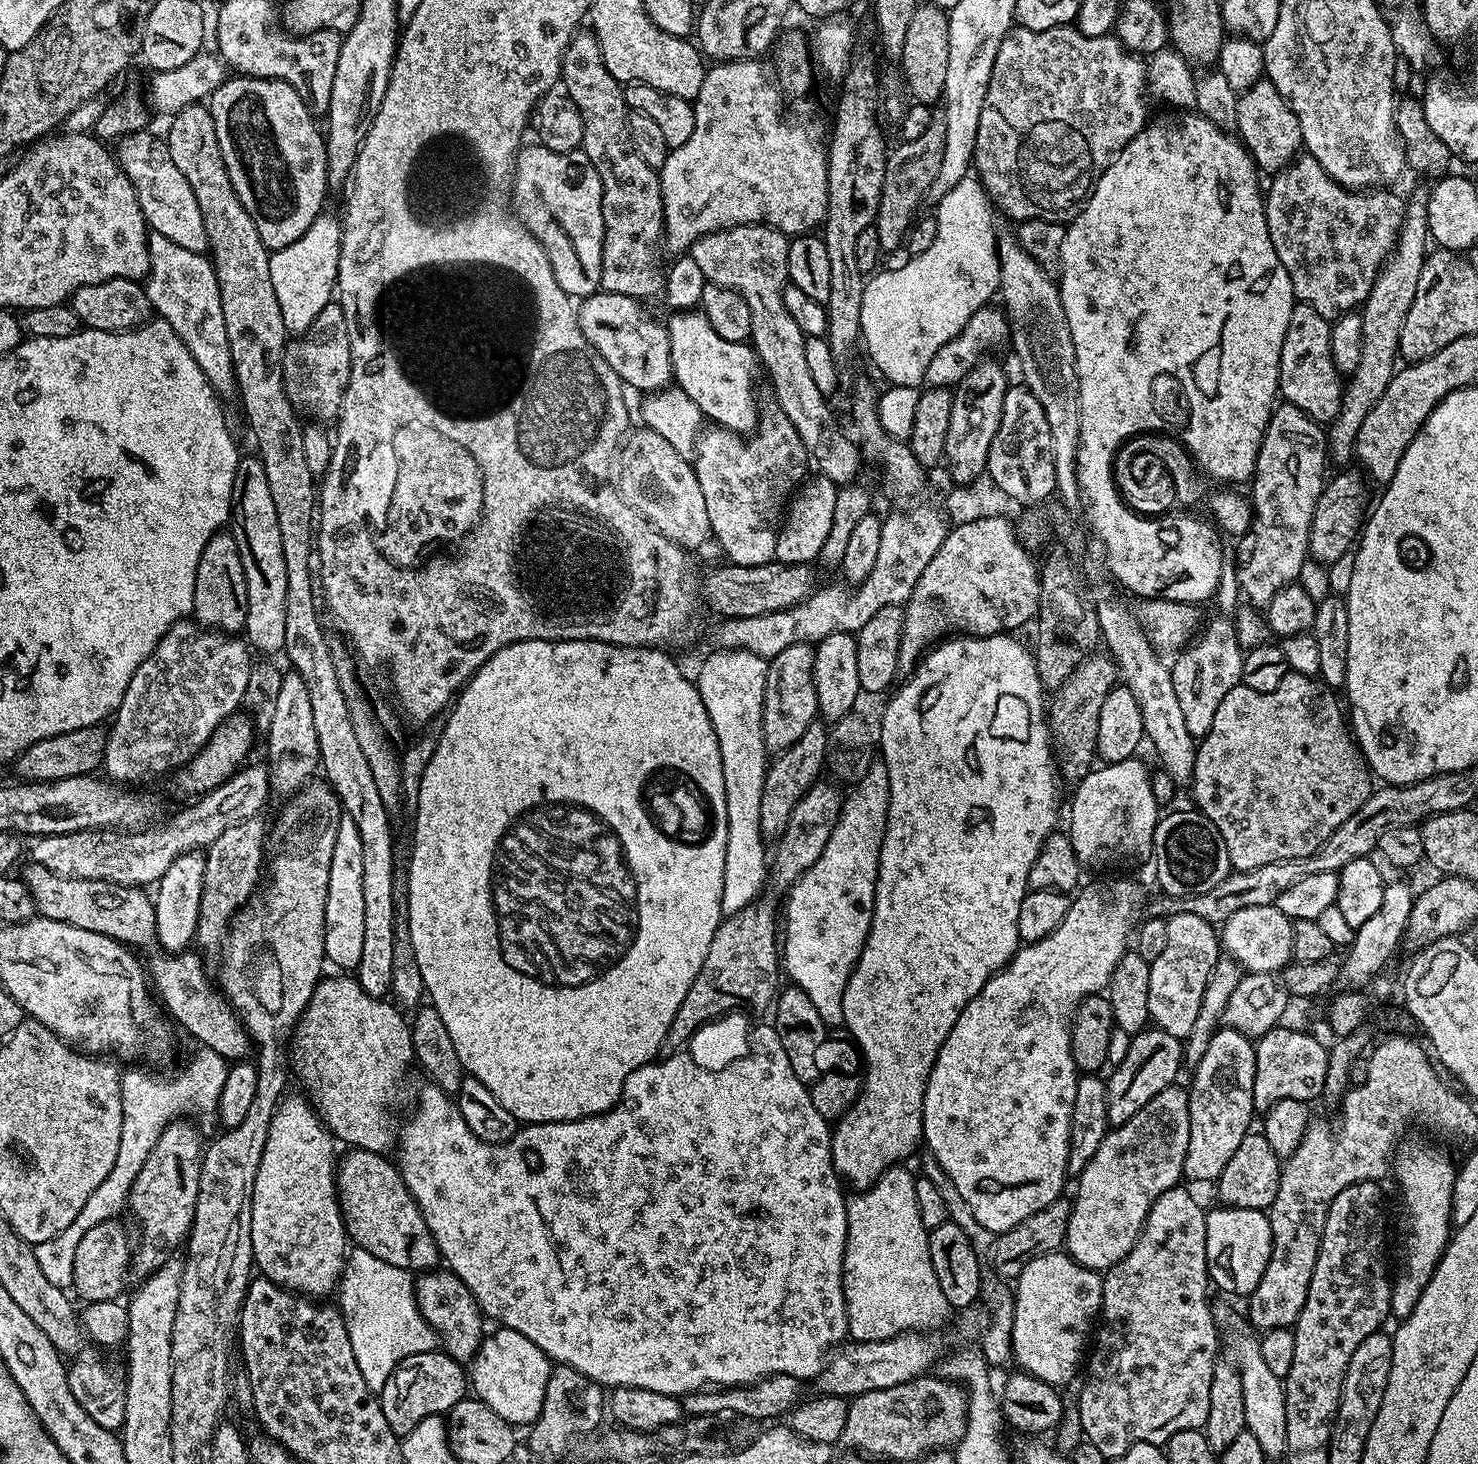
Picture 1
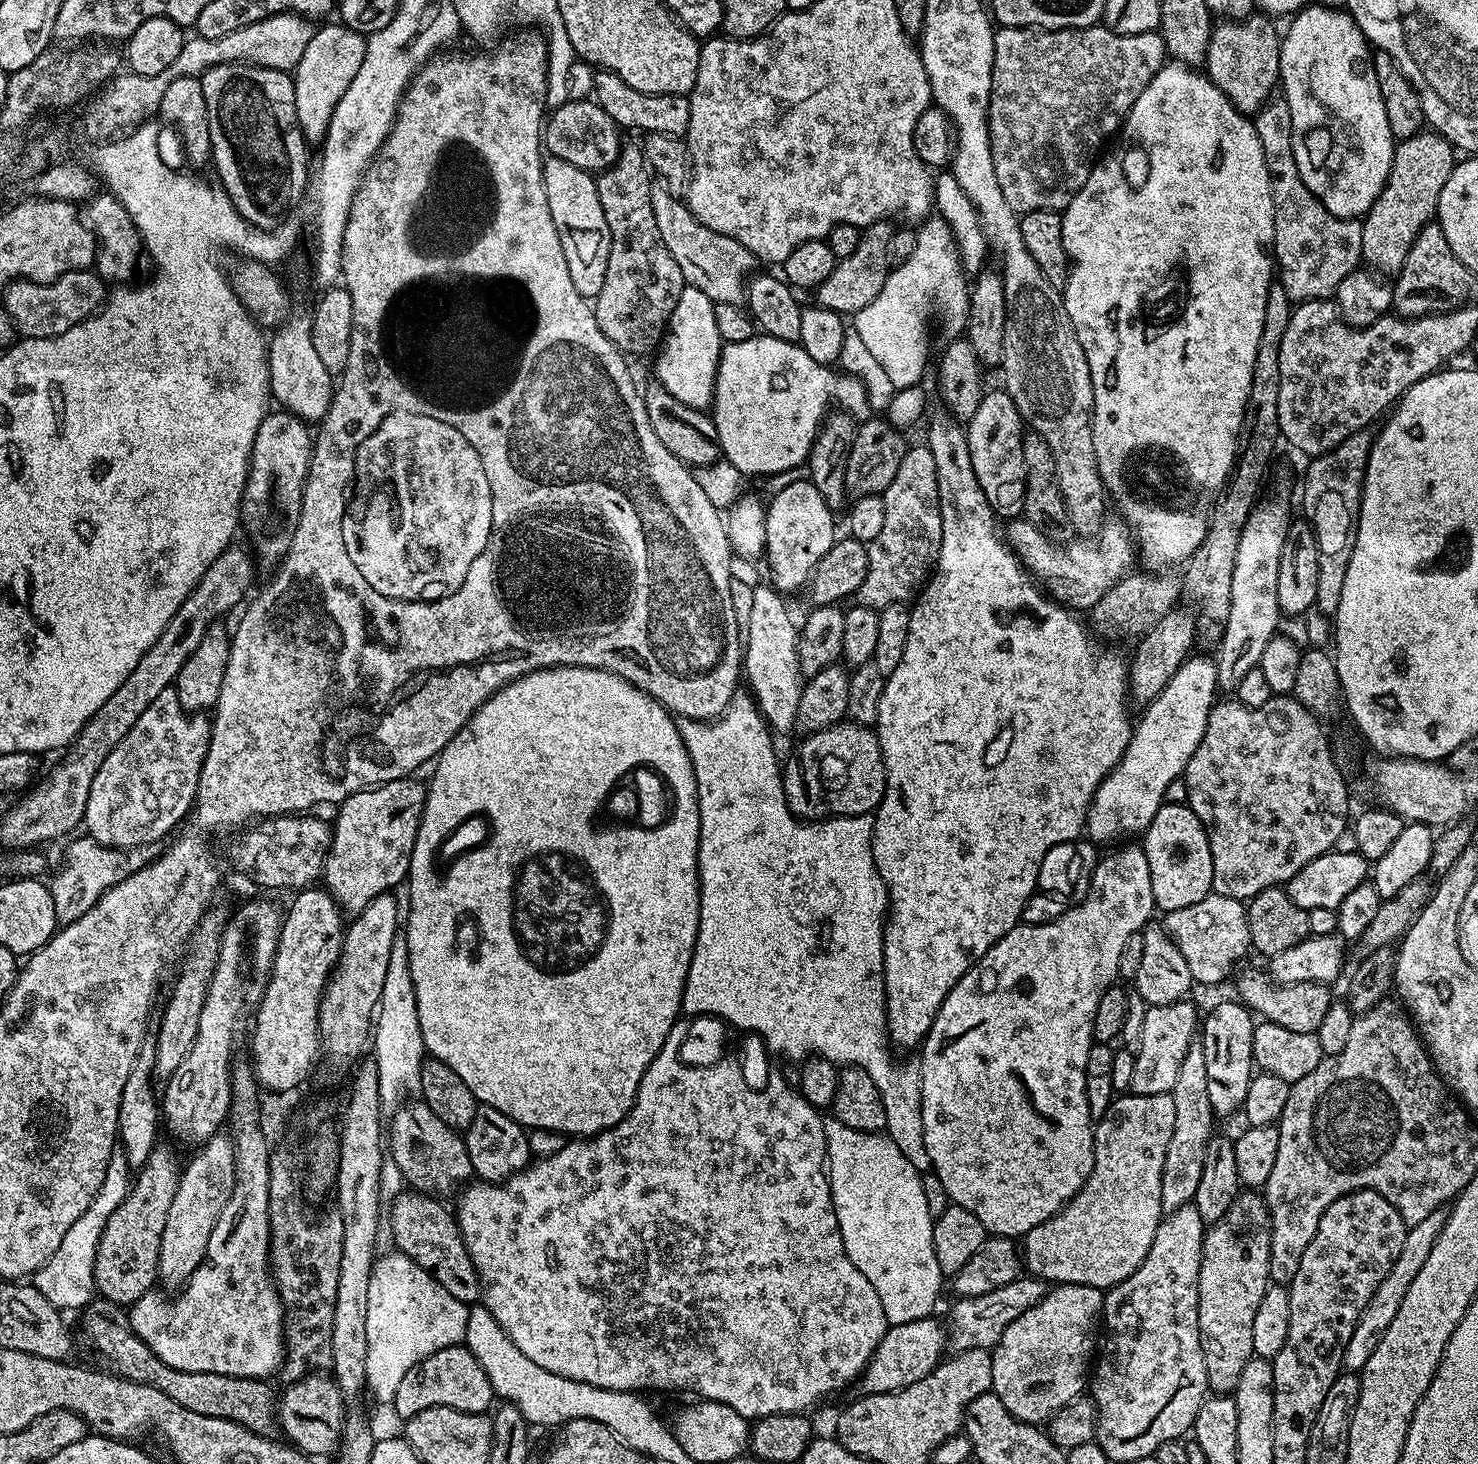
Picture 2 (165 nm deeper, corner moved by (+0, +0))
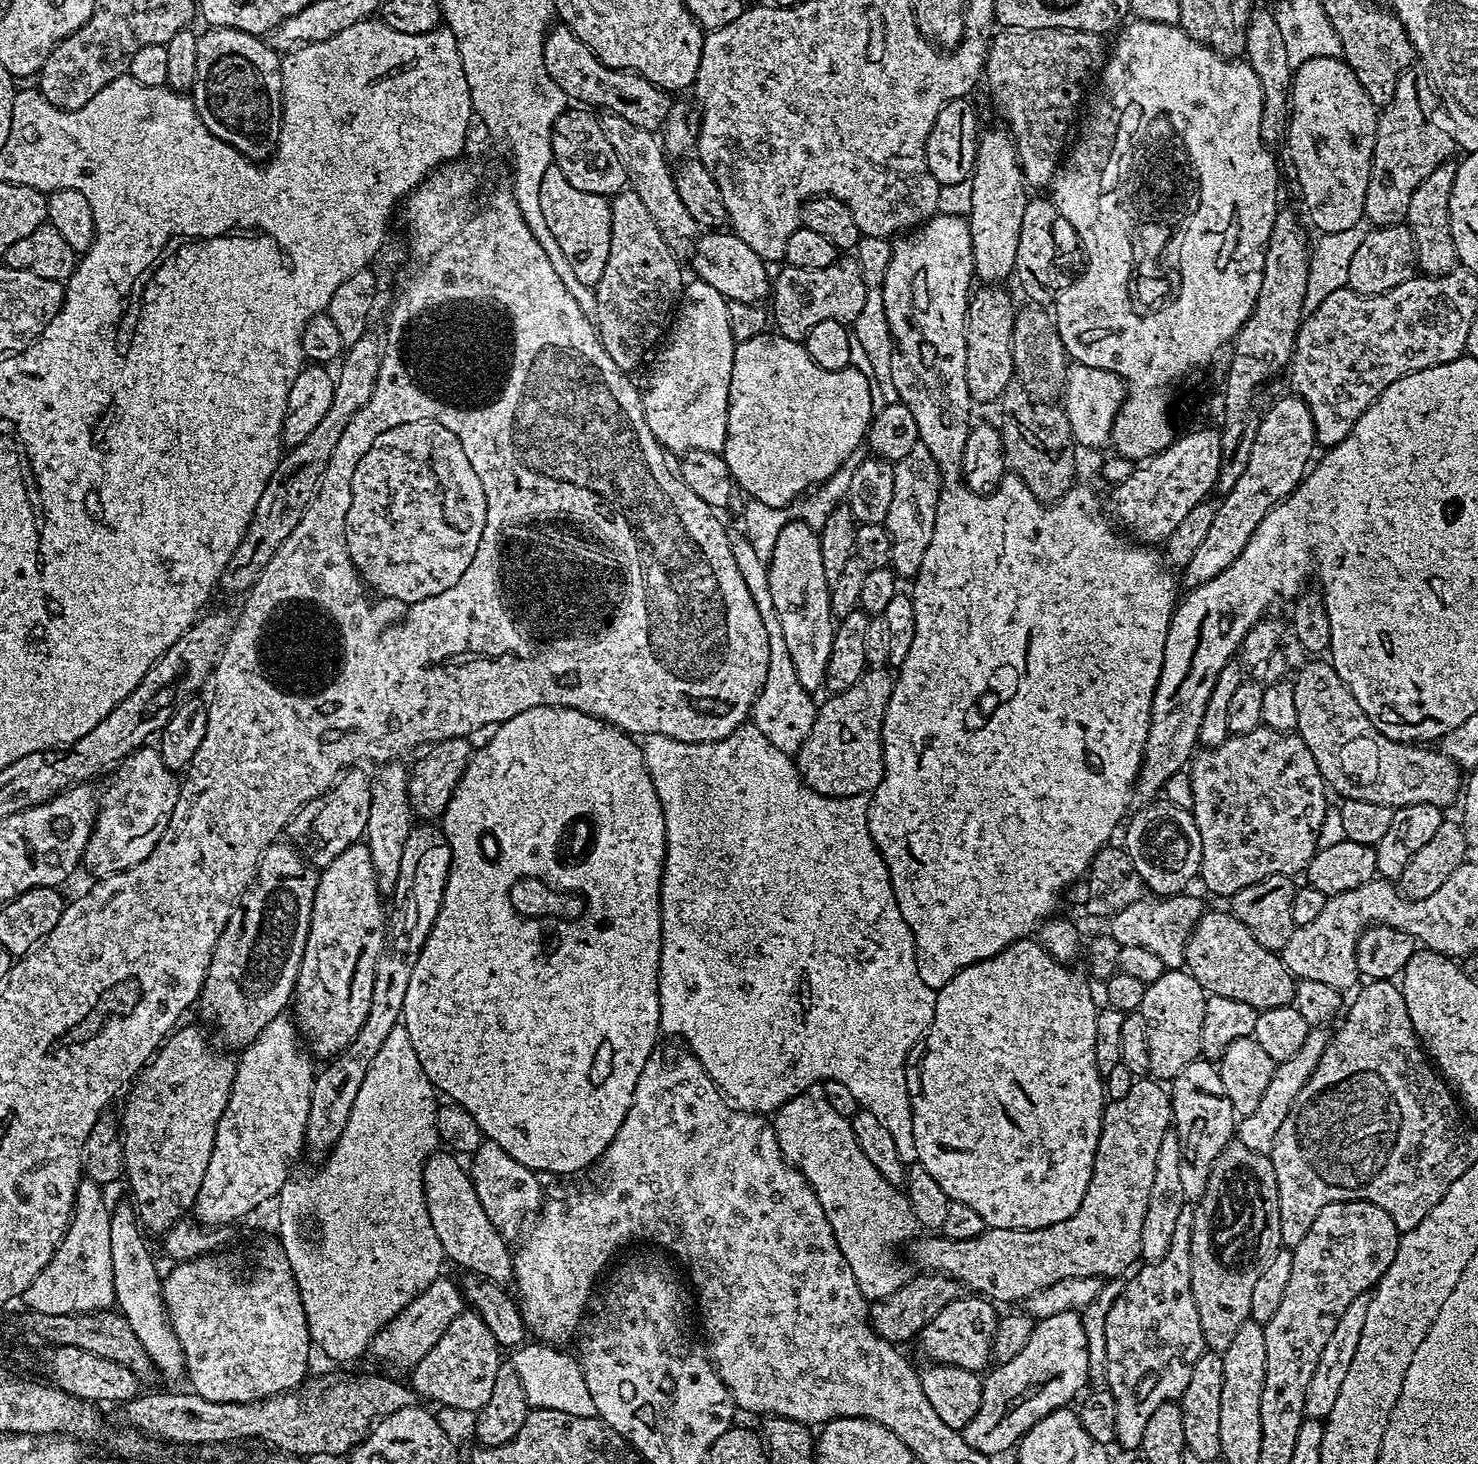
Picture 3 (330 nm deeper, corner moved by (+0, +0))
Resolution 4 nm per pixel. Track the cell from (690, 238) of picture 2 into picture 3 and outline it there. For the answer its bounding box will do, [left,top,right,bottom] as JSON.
[600,112,698,250]

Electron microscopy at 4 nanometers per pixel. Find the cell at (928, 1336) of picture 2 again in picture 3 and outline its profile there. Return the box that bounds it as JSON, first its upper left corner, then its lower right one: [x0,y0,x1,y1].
[918,1294,998,1374]

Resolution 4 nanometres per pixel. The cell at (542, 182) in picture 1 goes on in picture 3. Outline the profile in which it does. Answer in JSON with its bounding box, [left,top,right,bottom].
[538,166,612,286]

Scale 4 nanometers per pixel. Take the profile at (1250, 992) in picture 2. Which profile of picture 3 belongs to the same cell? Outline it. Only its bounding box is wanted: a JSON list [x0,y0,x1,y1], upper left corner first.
[1183,910,1296,1010]

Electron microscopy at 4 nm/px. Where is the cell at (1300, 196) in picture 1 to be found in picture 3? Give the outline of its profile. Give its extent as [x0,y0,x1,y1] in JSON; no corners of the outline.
[1244,7,1294,146]

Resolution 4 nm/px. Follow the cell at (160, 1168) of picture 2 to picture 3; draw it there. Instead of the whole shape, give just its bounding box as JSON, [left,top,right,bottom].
[118,1027,236,1233]

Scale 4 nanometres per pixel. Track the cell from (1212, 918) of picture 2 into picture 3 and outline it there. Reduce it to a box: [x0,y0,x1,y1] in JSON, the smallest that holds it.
[1108,892,1206,969]

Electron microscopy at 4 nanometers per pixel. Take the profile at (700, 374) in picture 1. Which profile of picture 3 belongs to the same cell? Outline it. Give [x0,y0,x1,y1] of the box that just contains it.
[722,330,874,507]

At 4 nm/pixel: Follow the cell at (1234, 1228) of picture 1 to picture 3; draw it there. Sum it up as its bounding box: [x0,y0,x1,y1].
[1170,1058,1238,1202]

